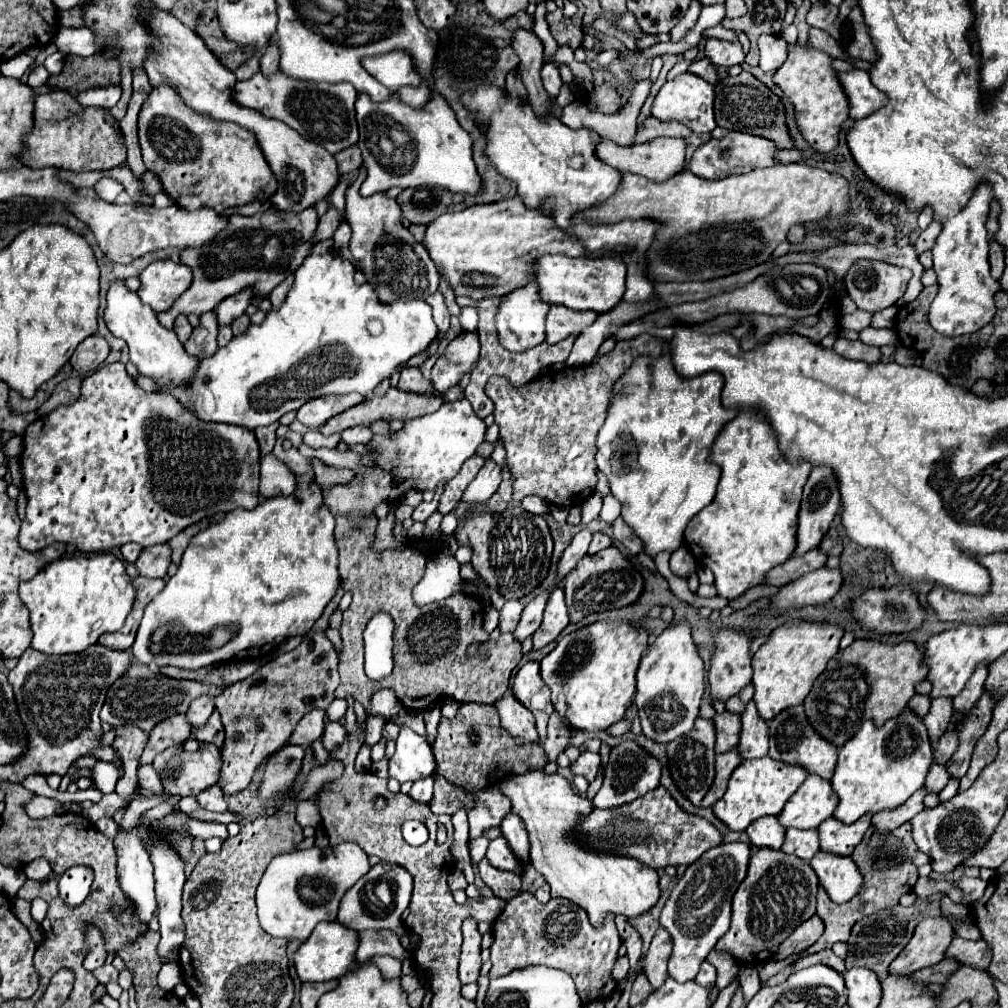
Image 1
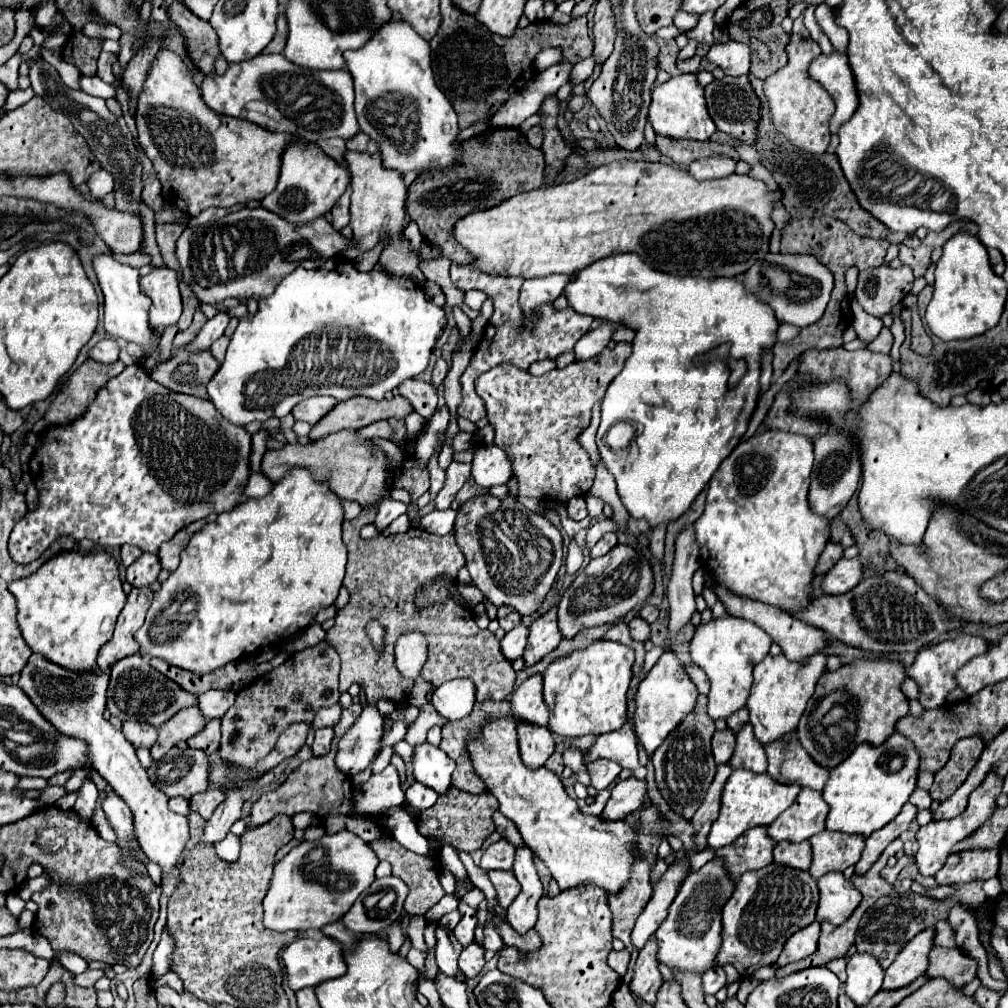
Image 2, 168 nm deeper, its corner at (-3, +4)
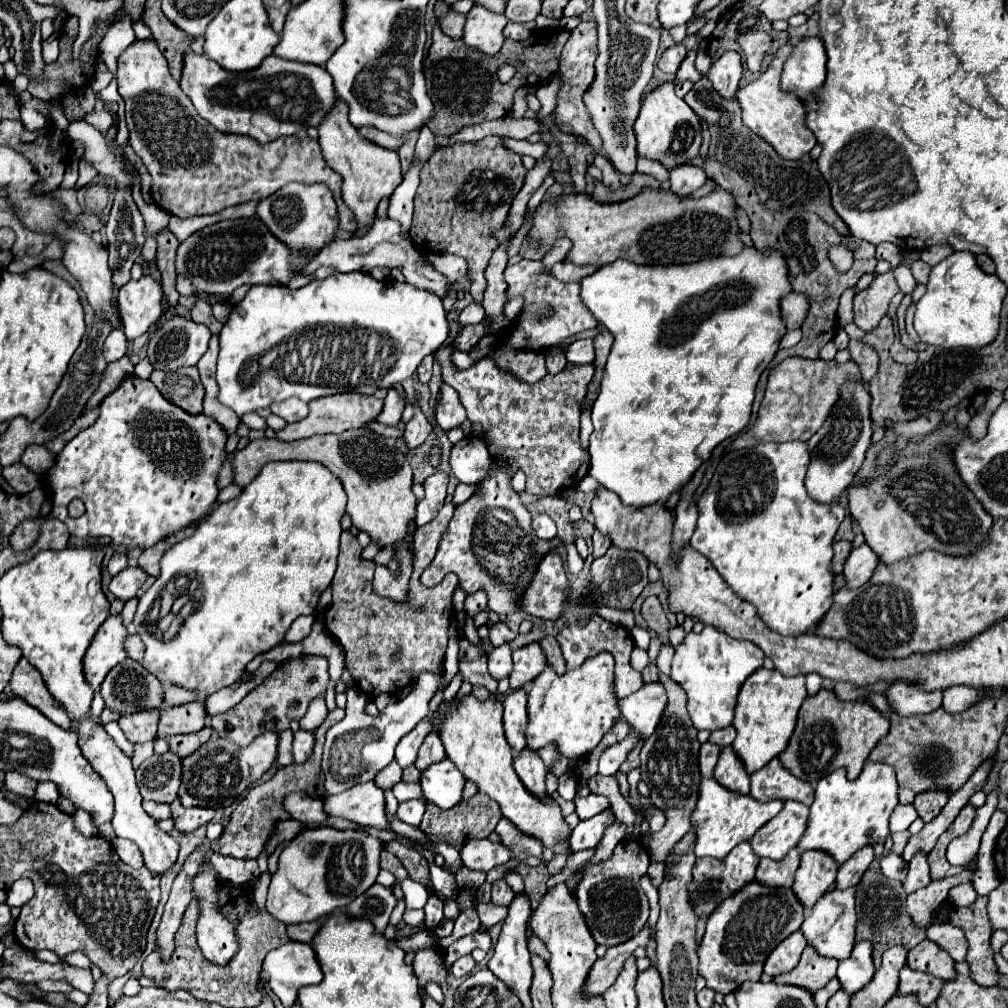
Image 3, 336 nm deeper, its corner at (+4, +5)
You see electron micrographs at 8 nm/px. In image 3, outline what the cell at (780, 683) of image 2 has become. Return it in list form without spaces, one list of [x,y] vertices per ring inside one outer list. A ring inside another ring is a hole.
[[[761,667],[751,673],[751,677],[747,677],[747,681],[741,685],[733,719],[733,727],[737,729],[733,749],[745,761],[745,769],[749,773],[767,765],[787,747],[787,741],[795,729],[797,711],[805,697],[805,675],[783,677],[781,673],[777,673],[777,669]]]

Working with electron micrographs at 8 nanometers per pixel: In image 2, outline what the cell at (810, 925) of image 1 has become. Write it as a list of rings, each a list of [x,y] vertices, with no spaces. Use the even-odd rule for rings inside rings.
[[[812,922],[812,926],[792,934],[792,938],[788,938],[788,942],[784,944],[784,950],[782,950],[776,966],[786,966],[790,962],[798,962],[798,960],[804,960],[810,954],[814,954],[816,946],[818,946],[818,936],[820,936],[818,922]]]

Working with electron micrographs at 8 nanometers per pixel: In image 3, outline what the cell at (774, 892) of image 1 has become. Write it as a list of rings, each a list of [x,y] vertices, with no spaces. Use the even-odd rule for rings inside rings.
[[[757,881],[745,885],[741,893],[735,893],[733,897],[727,897],[727,901],[721,901],[717,909],[709,915],[707,931],[703,935],[701,947],[699,947],[699,975],[705,977],[707,985],[723,995],[735,991],[745,981],[759,981],[763,973],[763,965],[769,957],[769,953],[791,933],[799,931],[805,917],[805,907],[793,893],[793,889],[769,889],[769,885],[757,885]]]

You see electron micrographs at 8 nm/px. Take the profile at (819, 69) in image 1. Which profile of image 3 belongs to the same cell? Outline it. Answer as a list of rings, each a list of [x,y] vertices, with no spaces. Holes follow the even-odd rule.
[[[787,43],[777,51],[775,59],[771,61],[767,71],[759,79],[755,79],[753,83],[749,83],[747,87],[737,91],[737,99],[743,109],[743,123],[753,133],[767,139],[781,157],[801,159],[803,155],[807,155],[815,147],[817,139],[813,137],[813,133],[809,133],[809,127],[805,125],[803,101],[795,93],[785,93],[781,89],[781,69],[783,69],[785,57],[789,57],[789,53],[793,53],[793,45]]]

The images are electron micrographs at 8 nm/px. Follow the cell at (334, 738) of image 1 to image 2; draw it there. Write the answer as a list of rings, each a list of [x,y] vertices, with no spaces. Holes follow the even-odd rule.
[[[320,728],[316,730],[316,738],[312,744],[312,756],[324,756],[330,750],[330,742],[334,738],[334,730],[332,728]]]

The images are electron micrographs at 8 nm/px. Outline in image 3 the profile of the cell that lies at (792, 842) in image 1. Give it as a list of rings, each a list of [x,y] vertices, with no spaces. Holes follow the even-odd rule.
[[[793,847],[781,861],[769,861],[765,857],[757,867],[755,879],[771,887],[791,887],[799,861],[801,861],[801,849],[797,847]]]

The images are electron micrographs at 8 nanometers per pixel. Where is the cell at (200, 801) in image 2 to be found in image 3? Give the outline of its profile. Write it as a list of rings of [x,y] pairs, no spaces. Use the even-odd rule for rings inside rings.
[[[181,801],[171,803],[175,827],[179,831],[193,831],[203,823],[209,823],[215,817],[215,809],[209,807],[183,807]]]

